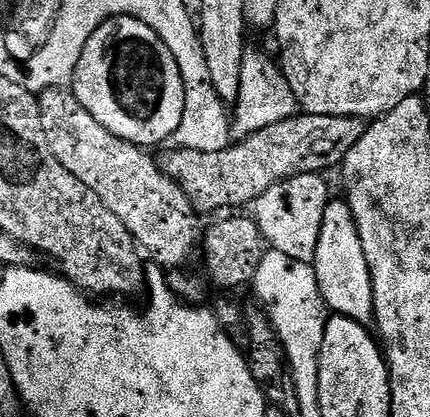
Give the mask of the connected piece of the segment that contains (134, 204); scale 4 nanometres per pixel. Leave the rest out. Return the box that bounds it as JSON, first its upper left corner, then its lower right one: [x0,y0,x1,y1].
[38,88,202,268]

